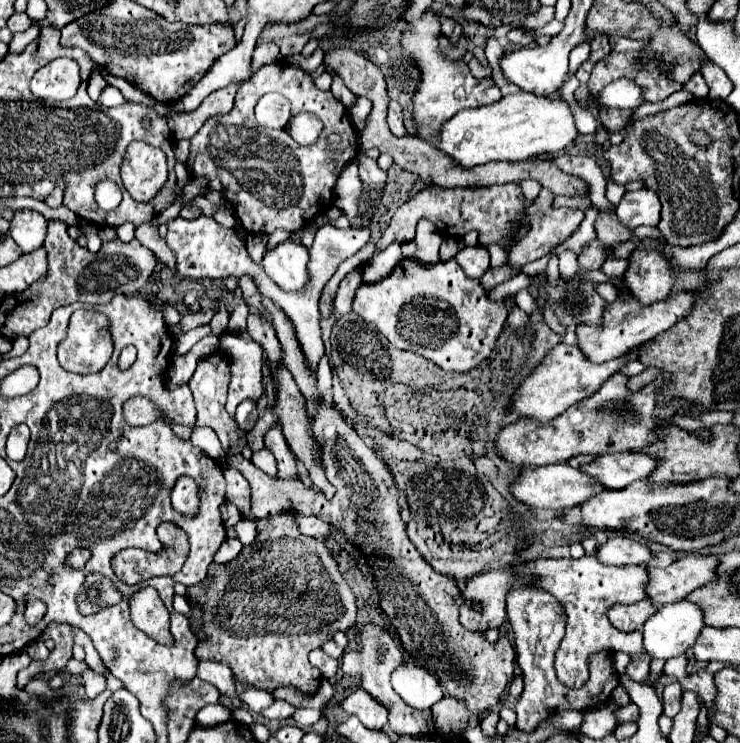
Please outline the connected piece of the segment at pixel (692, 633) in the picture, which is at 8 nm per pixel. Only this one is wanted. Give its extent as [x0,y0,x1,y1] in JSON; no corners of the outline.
[644,598,706,660]

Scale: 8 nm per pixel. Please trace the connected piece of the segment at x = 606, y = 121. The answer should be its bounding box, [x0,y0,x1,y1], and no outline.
[598,110,632,132]

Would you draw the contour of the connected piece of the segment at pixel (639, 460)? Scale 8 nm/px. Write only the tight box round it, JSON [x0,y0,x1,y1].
[580,452,660,490]

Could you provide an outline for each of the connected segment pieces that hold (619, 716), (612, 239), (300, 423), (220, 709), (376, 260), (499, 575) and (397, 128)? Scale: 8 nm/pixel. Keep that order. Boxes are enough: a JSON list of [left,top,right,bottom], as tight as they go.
[[616,702,640,722],[596,210,630,244],[248,366,336,500],[196,702,232,726],[364,240,402,282],[460,570,512,630],[388,100,408,136]]

